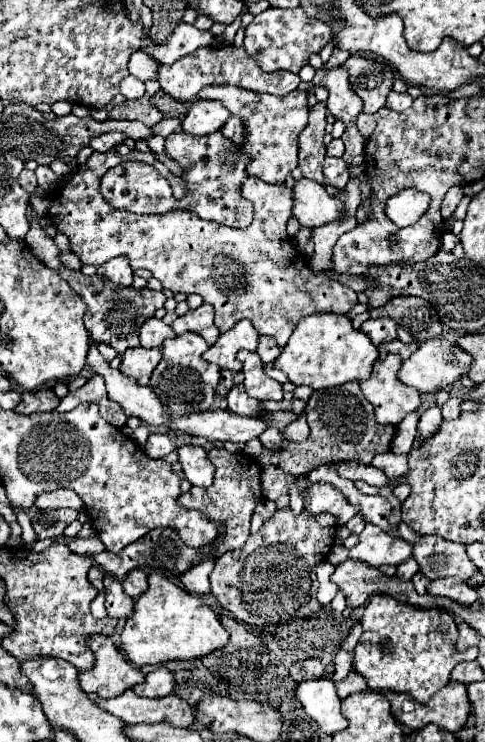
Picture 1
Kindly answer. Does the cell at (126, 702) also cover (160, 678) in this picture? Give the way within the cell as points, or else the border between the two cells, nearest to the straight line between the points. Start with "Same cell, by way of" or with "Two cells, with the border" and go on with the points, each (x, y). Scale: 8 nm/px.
Two cells, with the border (133, 688), (133, 691), (137, 695), (140, 695), (141, 697), (161, 698), (172, 694)

